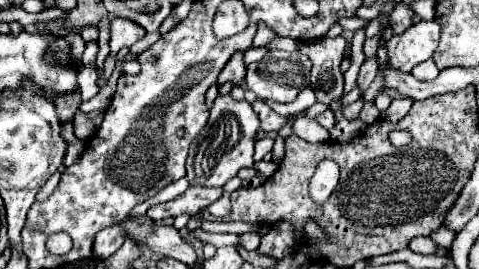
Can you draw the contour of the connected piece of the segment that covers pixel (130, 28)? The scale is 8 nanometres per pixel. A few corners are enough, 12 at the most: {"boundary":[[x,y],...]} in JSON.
{"boundary":[[126,18],[112,22],[110,50],[144,38],[146,30]]}

